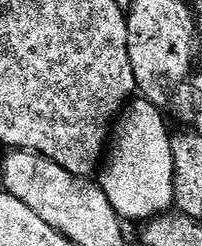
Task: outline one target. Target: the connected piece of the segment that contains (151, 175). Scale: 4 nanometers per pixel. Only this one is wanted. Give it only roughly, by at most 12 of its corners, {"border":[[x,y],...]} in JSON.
{"border":[[125,104],[98,183],[125,221],[173,207],[164,116]]}

